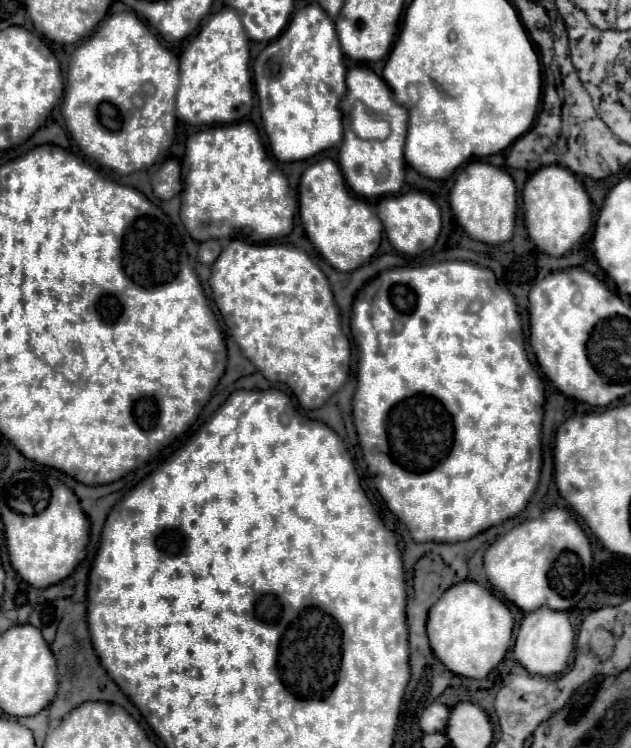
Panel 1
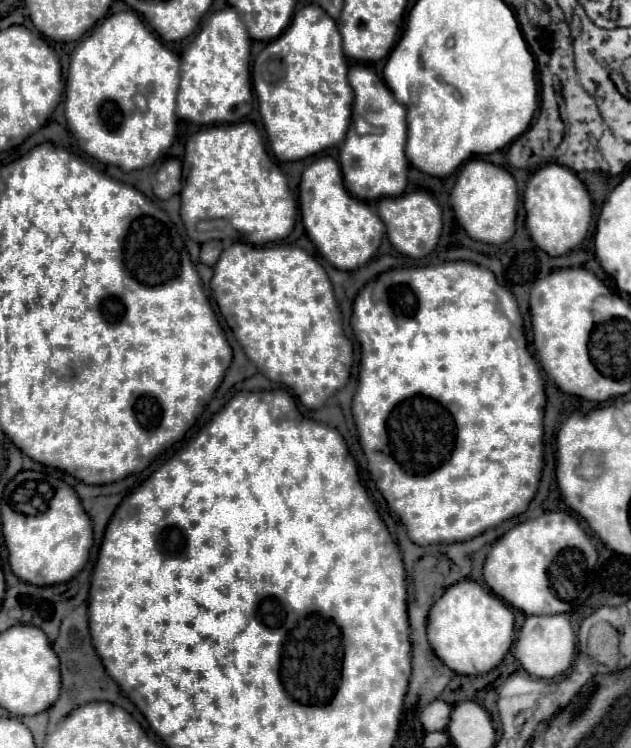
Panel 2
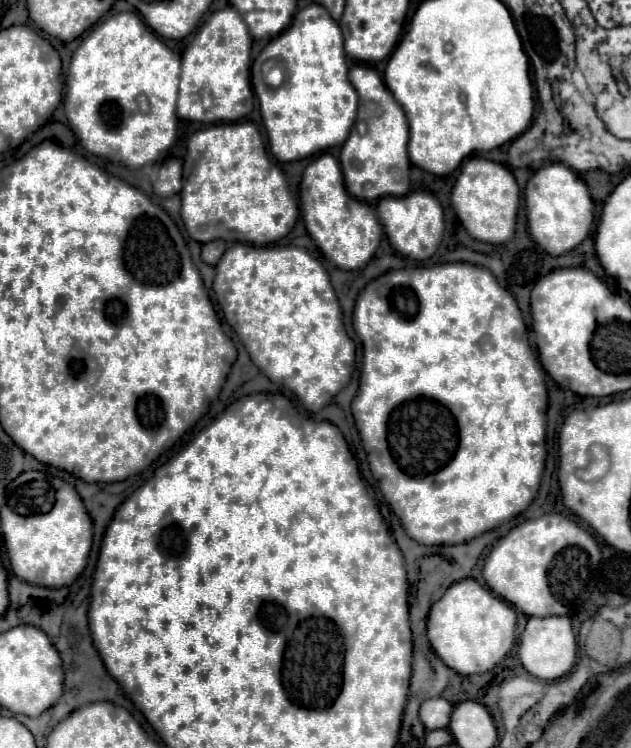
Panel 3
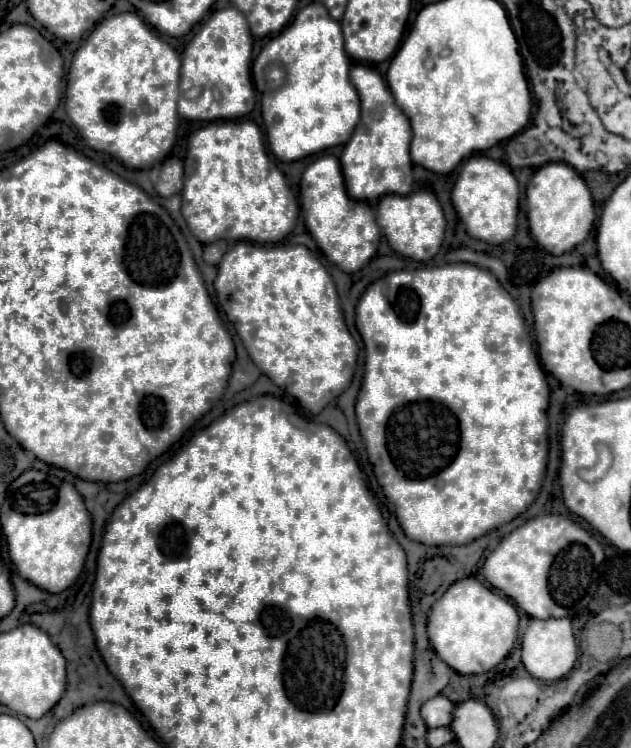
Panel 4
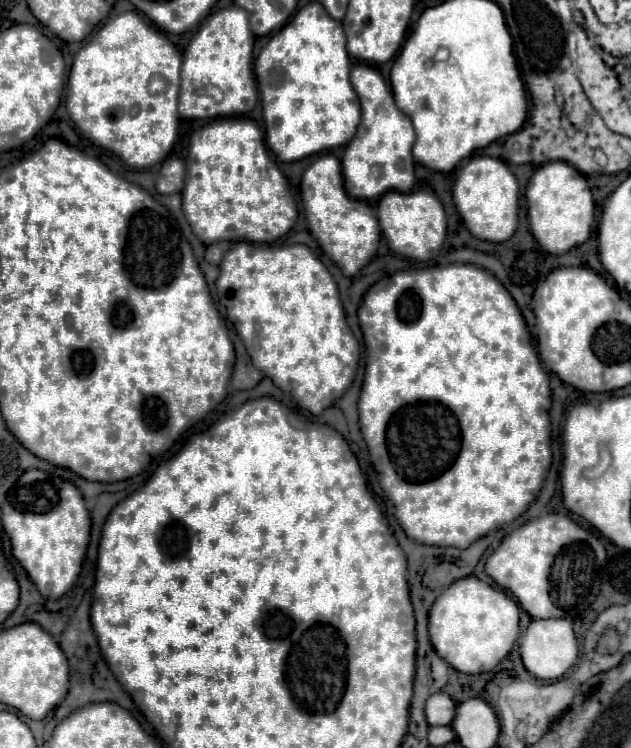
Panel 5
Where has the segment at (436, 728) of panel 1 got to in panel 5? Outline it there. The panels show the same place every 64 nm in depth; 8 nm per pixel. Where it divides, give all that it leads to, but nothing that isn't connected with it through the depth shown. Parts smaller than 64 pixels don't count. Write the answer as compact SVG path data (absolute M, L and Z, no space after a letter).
M438 692L426 700L424 714L430 726L448 726L454 718L454 710L456 710L454 700L448 694Z

